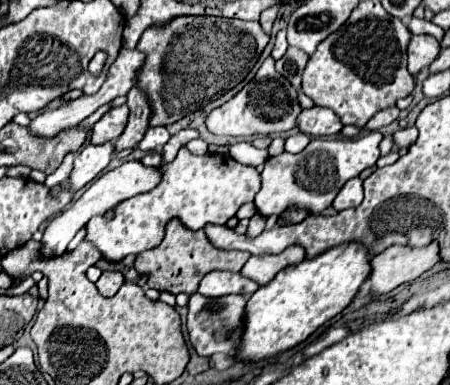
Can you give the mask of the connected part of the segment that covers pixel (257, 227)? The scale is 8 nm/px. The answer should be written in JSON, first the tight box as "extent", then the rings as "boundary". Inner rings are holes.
{"extent":[246,213,266,239],"boundary":[[[256,213],[256,215],[250,219],[250,225],[248,225],[246,235],[248,235],[250,239],[258,237],[258,235],[264,231],[264,225],[266,225],[266,217],[264,217],[264,215],[260,215],[260,213]]]}

